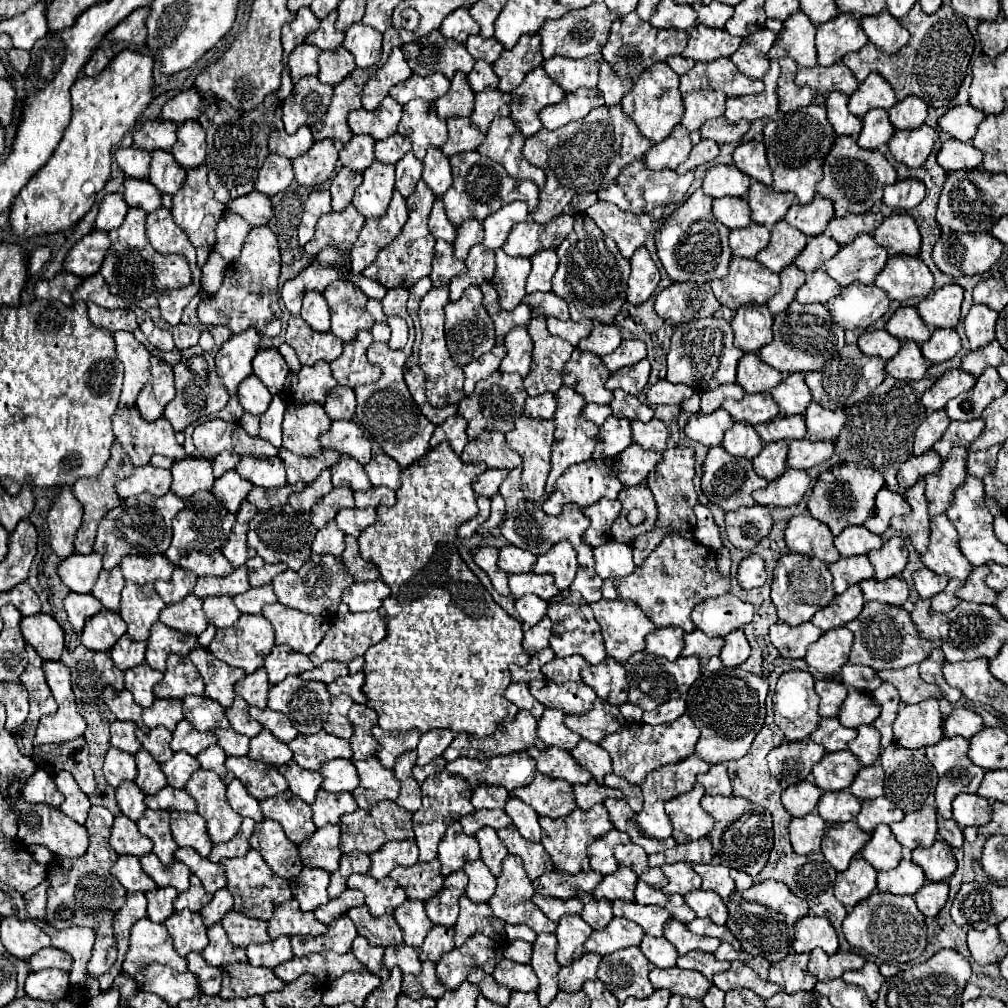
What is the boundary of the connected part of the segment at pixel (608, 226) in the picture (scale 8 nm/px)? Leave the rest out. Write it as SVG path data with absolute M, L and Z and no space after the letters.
M598 201L596 205L592 205L586 215L590 219L594 219L594 223L604 231L606 237L612 237L620 249L620 253L630 259L632 253L644 245L644 239L650 231L650 227L660 221L662 217L662 209L656 209L652 213L646 215L632 215L626 211L620 211L618 207L606 203L606 201Z

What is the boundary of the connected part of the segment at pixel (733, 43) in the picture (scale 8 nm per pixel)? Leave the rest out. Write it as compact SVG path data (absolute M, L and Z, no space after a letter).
M698 23L688 35L688 47L682 55L694 61L714 61L730 57L740 47L740 41L740 37L732 37L724 29L712 29Z

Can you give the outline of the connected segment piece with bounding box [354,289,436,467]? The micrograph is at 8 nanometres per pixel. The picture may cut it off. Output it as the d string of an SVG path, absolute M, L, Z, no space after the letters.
M388 289L386 297L382 299L384 305L384 313L388 317L402 317L408 323L408 343L406 347L394 351L388 347L388 343L372 343L368 347L368 357L372 363L382 367L382 377L372 383L372 385L358 385L356 391L356 417L358 421L366 427L366 431L372 435L372 439L382 447L382 451L396 459L396 463L400 467L408 467L410 463L414 463L416 459L420 459L428 449L430 449L430 437L436 429L436 425L432 425L422 411L418 409L418 405L414 403L406 383L404 383L404 363L410 357L412 351L412 343L414 343L414 325L412 319L406 311L406 301L408 301L408 291L406 289Z

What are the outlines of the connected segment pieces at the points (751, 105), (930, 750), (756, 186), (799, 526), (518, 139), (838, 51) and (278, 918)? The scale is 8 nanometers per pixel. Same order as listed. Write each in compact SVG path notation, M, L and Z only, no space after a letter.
M770 61L770 69L762 77L764 91L758 95L728 97L724 117L730 123L738 123L740 119L746 119L748 123L752 123L762 117L772 117L778 111L778 93L776 93L778 91L778 75L780 75L778 61Z
M942 737L936 745L926 747L926 755L938 773L936 805L938 805L938 815L944 819L952 819L952 799L960 793L976 793L976 789L986 773L980 767L976 767L974 763L970 763L970 759L966 757L966 751L968 751L968 741L964 737Z
M754 181L750 185L746 201L748 201L750 209L752 209L752 221L772 229L772 225L776 221L784 219L786 211L794 203L794 195L790 195L790 193L778 193L772 187Z
M808 513L792 517L784 531L784 541L790 553L816 557L826 565L840 559L840 553L834 547L832 539L834 535L830 533L830 529Z
M498 117L490 123L486 141L478 147L478 153L500 163L514 179L534 179L534 183L542 185L546 181L544 171L526 163L522 155L524 139L526 137L510 117Z
M840 13L838 17L816 27L818 63L838 63L846 53L862 49L866 41L866 33L862 31L858 19L850 13Z
M296 899L282 903L282 907L278 907L278 911L274 911L272 919L268 921L270 939L278 939L280 935L316 937L316 935L322 935L324 931L326 931L326 925L320 923L314 917L314 913L310 913L310 911L302 913Z

